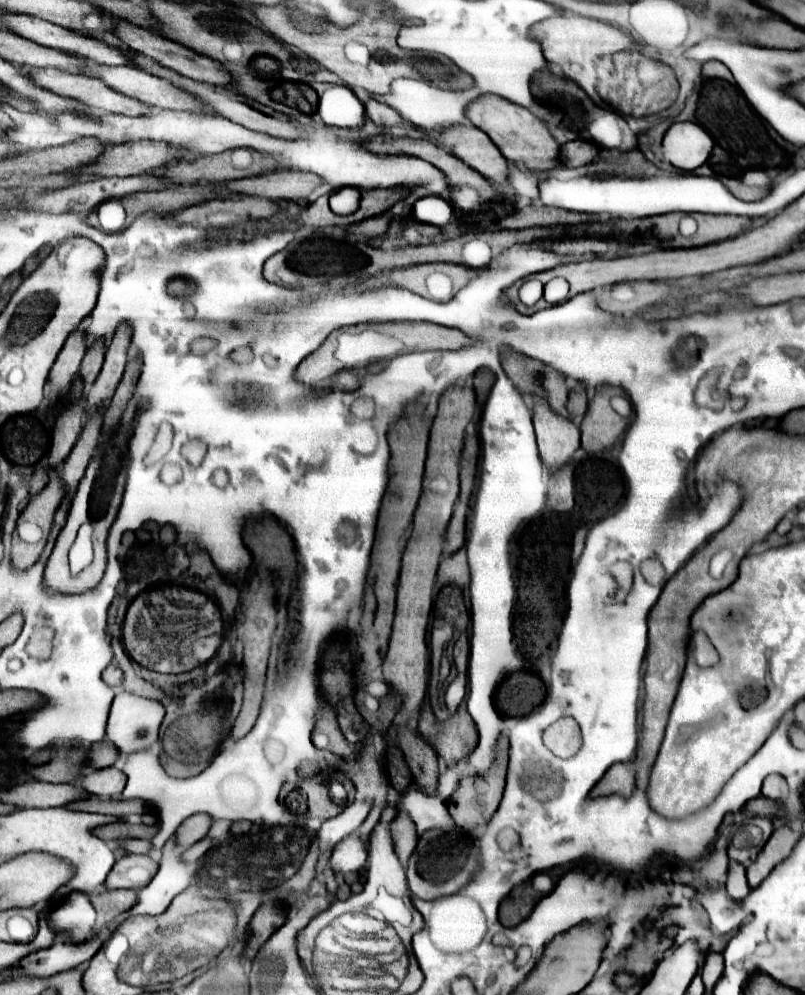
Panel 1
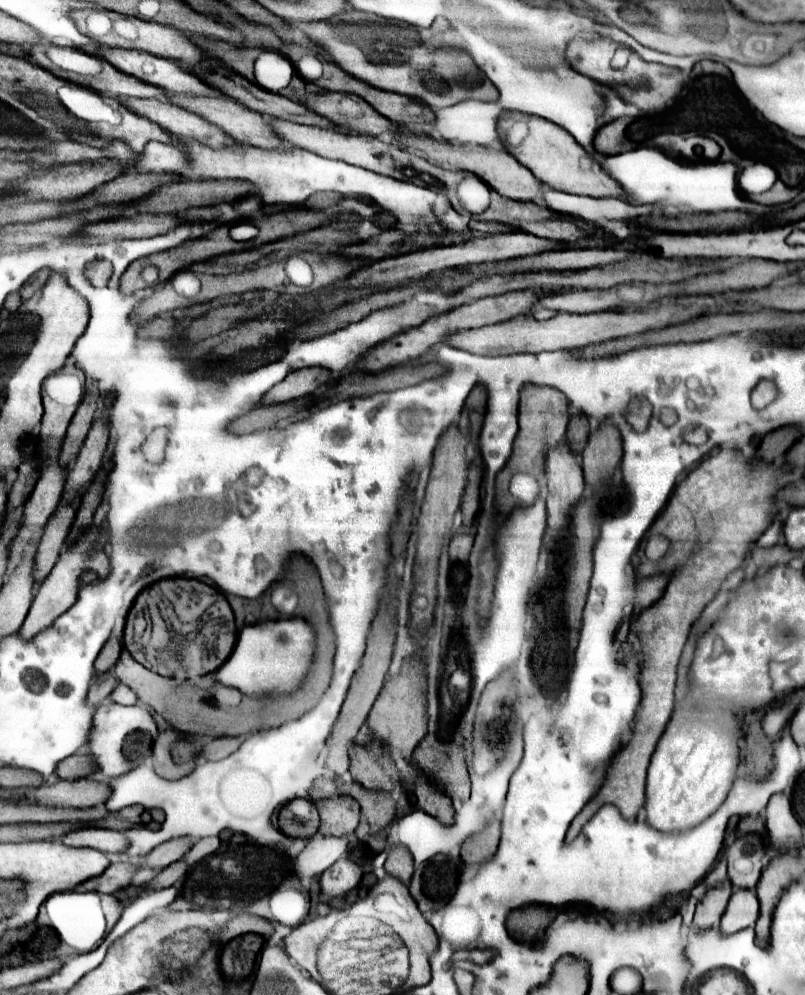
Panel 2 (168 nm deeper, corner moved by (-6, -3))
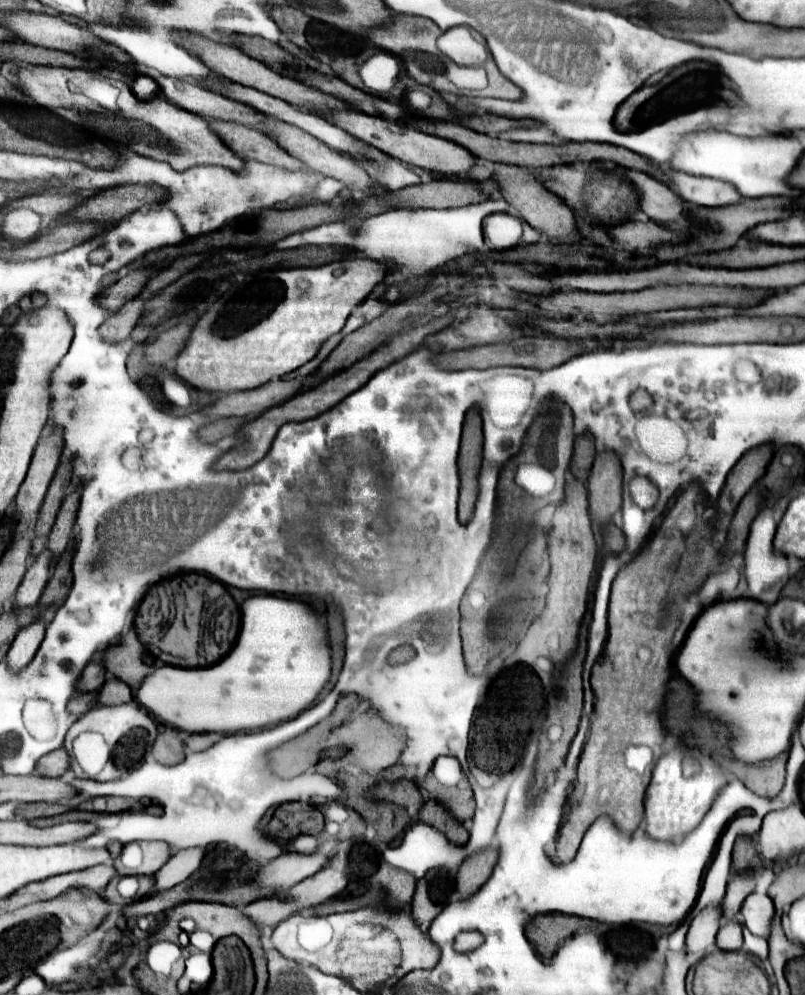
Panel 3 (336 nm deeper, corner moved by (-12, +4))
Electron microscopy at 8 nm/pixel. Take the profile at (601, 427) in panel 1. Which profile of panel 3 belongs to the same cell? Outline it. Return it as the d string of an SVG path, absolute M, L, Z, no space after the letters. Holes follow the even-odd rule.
M614 451L596 455L588 477L590 513L598 523L608 523L622 505L622 463Z

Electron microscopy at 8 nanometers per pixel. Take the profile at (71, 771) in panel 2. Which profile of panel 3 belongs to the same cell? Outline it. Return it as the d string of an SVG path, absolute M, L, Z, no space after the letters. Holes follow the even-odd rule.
M64 747L54 753L48 753L48 757L42 757L42 761L38 761L38 773L44 777L60 777L68 769L70 769L70 759Z

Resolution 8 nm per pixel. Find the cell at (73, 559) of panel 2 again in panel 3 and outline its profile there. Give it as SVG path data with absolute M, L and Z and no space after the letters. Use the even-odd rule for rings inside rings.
M40 615L30 625L26 625L24 629L18 631L18 635L6 655L10 669L22 669L24 665L28 665L32 661L32 657L36 655L42 639L44 639L44 629L46 629L46 623L44 623L44 617Z

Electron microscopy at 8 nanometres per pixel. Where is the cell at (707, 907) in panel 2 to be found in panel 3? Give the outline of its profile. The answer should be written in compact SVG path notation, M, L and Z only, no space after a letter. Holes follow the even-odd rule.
M706 907L702 909L694 919L686 935L686 951L692 957L702 957L706 951L710 951L716 943L716 933L720 929L722 921L722 909L718 907Z

